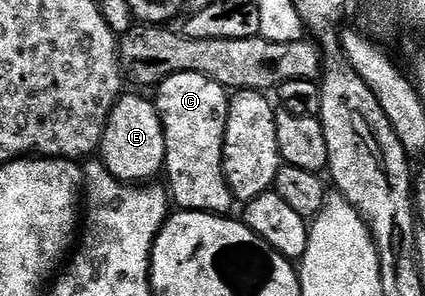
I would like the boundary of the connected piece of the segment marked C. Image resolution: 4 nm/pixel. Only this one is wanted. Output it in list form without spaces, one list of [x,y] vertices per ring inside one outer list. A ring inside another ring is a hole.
[[[175,73],[155,88],[157,112],[165,130],[163,175],[169,178],[167,190],[172,202],[182,211],[228,216],[235,206],[223,173],[223,141],[230,98],[226,88],[199,73]]]

